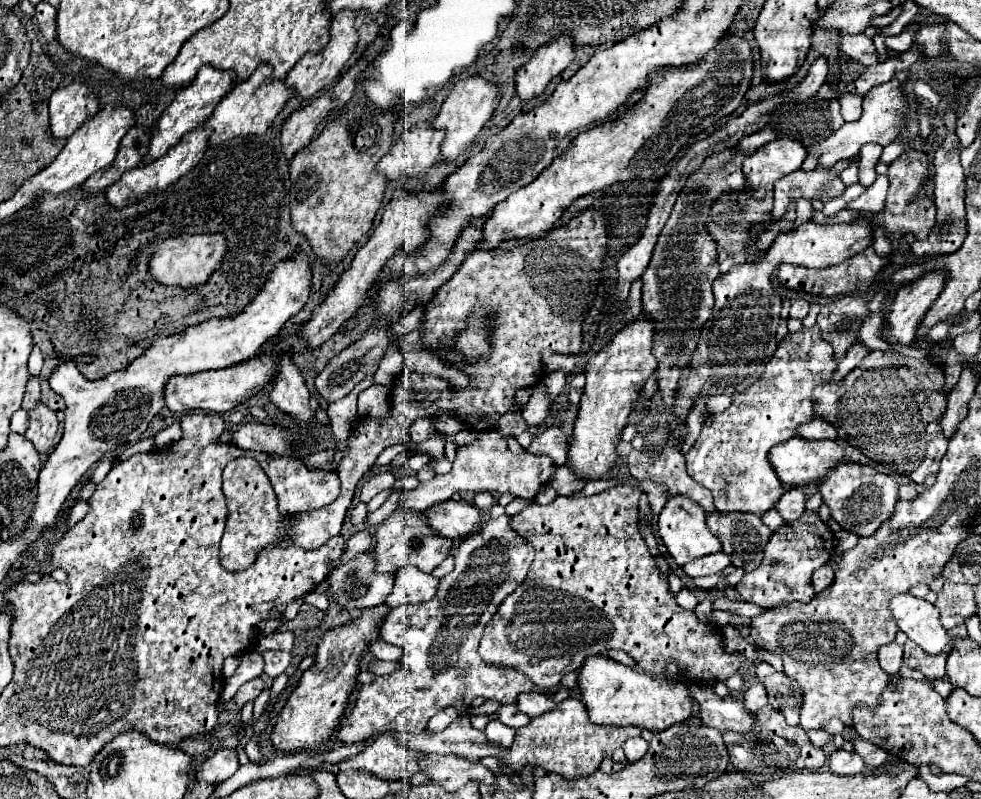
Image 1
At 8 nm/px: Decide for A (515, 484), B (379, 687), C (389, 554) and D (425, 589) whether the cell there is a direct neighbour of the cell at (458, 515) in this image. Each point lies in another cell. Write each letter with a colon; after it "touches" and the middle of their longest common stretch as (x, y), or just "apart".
A: touches (438, 502)
B: touches (473, 531)
C: touches (436, 532)
D: apart

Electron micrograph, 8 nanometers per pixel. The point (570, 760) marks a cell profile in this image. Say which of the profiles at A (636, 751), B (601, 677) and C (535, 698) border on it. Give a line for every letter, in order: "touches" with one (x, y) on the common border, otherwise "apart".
A: touches (629, 737)
B: touches (607, 723)
C: touches (544, 712)

